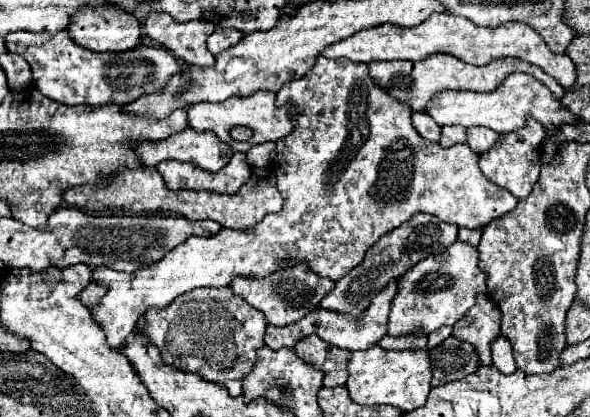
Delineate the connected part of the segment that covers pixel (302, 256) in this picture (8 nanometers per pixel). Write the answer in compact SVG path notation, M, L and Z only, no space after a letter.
M317 56L317 62L313 66L313 70L299 78L299 80L293 80L293 82L287 82L279 92L277 92L277 104L285 104L287 100L293 102L295 110L291 112L293 116L293 132L287 134L285 138L277 140L277 158L273 162L273 168L275 168L275 174L277 174L277 188L283 196L283 208L277 212L277 214L267 214L263 216L263 220L259 224L255 224L253 228L249 230L233 230L233 228L223 228L219 230L215 236L207 236L207 238L199 238L199 236L191 236L189 240L185 240L183 244L179 244L177 248L169 250L161 260L153 262L153 264L145 264L143 268L127 274L127 272L115 272L111 268L105 268L105 266L97 266L93 268L91 272L91 278L93 282L97 282L99 286L105 286L107 292L105 296L99 300L99 304L93 304L91 306L91 316L93 320L101 326L101 330L107 334L107 344L111 350L115 352L121 352L123 350L123 344L127 340L127 336L133 332L135 324L139 322L139 318L149 310L149 308L167 308L177 296L189 292L189 290L195 290L199 286L229 286L229 282L235 278L235 276L253 276L253 278L263 278L263 276L269 276L277 270L283 270L283 268L289 268L289 266L295 266L295 264L301 264L301 262L307 262L313 272L317 272L319 276L327 276L331 278L333 282L339 280L341 276L345 276L353 266L357 266L367 248L371 248L383 234L391 232L393 228L401 226L403 222L407 222L413 214L417 212L427 212L427 214L433 214L437 218L441 218L443 222L447 224L455 224L459 228L469 228L469 230L477 230L477 228L485 228L489 222L493 222L495 218L511 212L519 200L515 200L515 196L503 188L499 188L497 184L493 184L491 180L487 180L481 172L479 172L479 166L477 166L477 154L471 152L471 148L467 144L457 144L457 146L451 146L451 148L443 148L441 144L437 142L429 142L429 140L423 140L423 136L419 136L419 132L415 132L413 124L411 124L411 108L409 104L403 104L401 100L393 98L391 94L387 94L385 90L381 90L375 80L369 76L369 68L367 64L361 64L361 62L351 62L347 58L337 58L337 60L329 60L325 56Z

